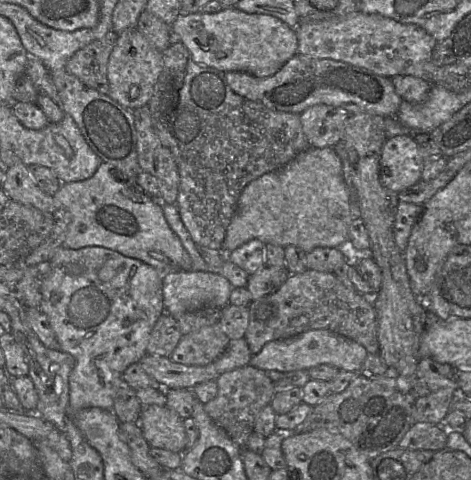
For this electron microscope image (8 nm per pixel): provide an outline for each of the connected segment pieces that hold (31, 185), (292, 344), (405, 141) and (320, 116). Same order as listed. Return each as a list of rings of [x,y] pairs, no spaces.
[[[16,161],[12,166],[4,169],[2,189],[10,200],[44,212],[55,213],[53,197],[44,193],[36,185],[26,165],[21,161]]]
[[[317,329],[266,343],[259,353],[252,356],[249,365],[264,371],[287,373],[327,364],[339,370],[359,373],[367,356],[367,350],[356,341],[327,329]]]
[[[410,135],[387,138],[380,157],[380,182],[399,193],[421,181],[423,158]]]
[[[318,104],[300,114],[303,132],[314,148],[333,148],[344,134],[350,113],[342,108]]]

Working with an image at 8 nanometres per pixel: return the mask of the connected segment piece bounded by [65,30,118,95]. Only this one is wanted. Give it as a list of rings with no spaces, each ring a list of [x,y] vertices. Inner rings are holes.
[[[110,30],[103,38],[92,41],[84,48],[78,50],[67,61],[65,71],[77,77],[85,86],[92,88],[99,93],[108,95],[109,83],[107,78],[107,68],[110,54],[115,47],[118,35]]]

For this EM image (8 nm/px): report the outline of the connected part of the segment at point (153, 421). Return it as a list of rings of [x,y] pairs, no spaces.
[[[143,406],[138,425],[152,448],[181,453],[187,443],[184,419],[168,406]]]

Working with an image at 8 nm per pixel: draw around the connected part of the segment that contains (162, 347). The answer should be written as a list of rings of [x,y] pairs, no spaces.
[[[164,312],[150,334],[147,354],[169,357],[183,337],[176,319]]]

